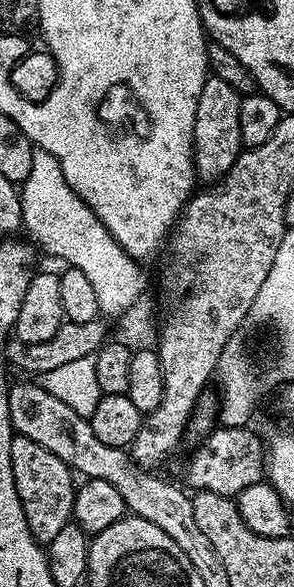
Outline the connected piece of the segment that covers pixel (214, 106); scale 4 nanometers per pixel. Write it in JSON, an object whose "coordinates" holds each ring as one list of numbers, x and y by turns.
{"coordinates":[[213,75,207,76,204,87,200,87,200,99,196,103,196,115,194,116,194,171,199,182,217,183,224,174,236,163,239,153,244,146,240,139,240,103,242,97,224,79]]}

